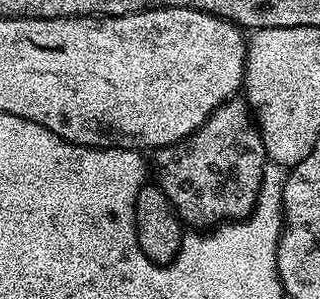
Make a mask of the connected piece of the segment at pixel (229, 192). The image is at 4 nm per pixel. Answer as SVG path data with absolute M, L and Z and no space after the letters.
M245 98L222 103L188 137L153 152L152 179L174 206L174 212L190 229L247 219L254 211L256 197L267 165L266 150Z

